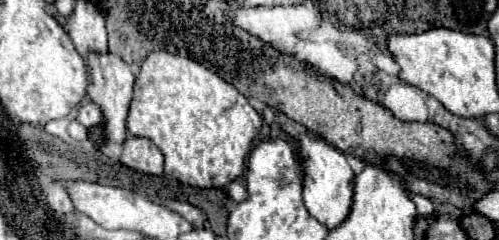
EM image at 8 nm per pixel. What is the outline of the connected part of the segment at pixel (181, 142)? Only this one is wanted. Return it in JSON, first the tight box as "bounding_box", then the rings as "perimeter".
{"bounding_box":[127,50,263,188],"perimeter":[[[165,50],[151,52],[135,78],[133,100],[127,116],[127,132],[131,136],[147,136],[165,156],[165,176],[175,178],[195,188],[223,188],[227,182],[243,174],[245,156],[251,150],[255,132],[259,132],[263,118],[251,108],[247,98],[213,70],[197,64],[191,58],[169,54]]]}

